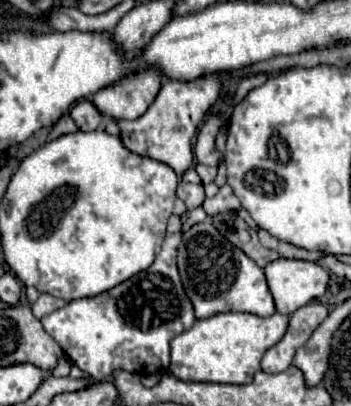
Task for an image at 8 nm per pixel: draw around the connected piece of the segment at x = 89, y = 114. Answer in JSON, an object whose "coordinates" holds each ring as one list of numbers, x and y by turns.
{"coordinates":[[80,100,72,106,70,118,76,122,76,126,82,132,90,132,90,130,96,130,100,126,104,116,94,108,94,104,90,100]]}

